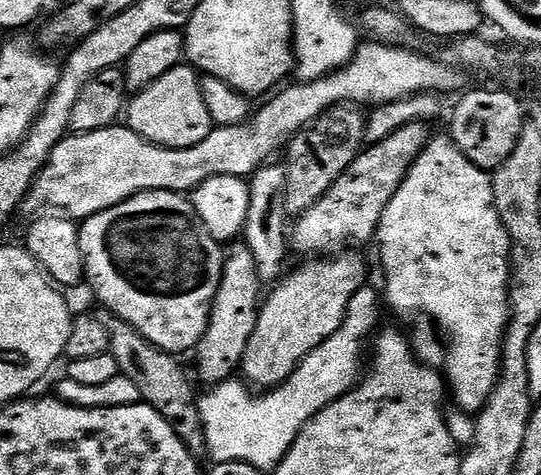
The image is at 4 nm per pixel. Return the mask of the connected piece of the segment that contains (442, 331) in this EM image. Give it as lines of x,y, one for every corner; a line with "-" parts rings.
429,139
428,145
424,147
422,154
414,162
414,166
408,172
408,176
402,182
402,186
398,186
398,194
394,194
394,198
390,198
390,202
380,219
380,226
376,229
375,243
377,245
380,244
380,264
384,267
384,280
388,283
385,288
382,288
383,295
386,297
387,307
389,304
400,316
416,316
416,329
410,332
410,340
414,345
416,355
420,357
423,363
429,366
440,366
440,363
444,360
442,375
447,387
450,389
451,399
452,396
456,399
455,407
468,414
480,413
488,404
490,394
500,377
500,359
504,349
504,332
508,329
508,317
510,315
508,310
508,282
512,274
510,263
512,243
508,237
506,226
502,226
502,218
496,209
491,175
485,169
474,166
474,162
467,160
460,153
459,148
452,143
451,139

